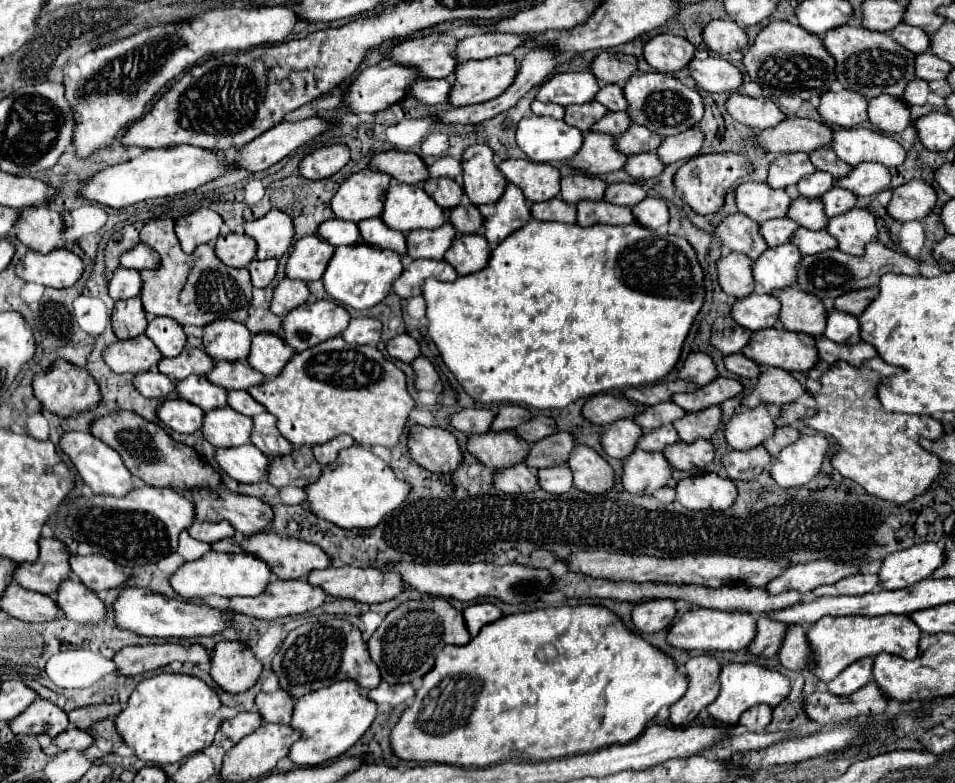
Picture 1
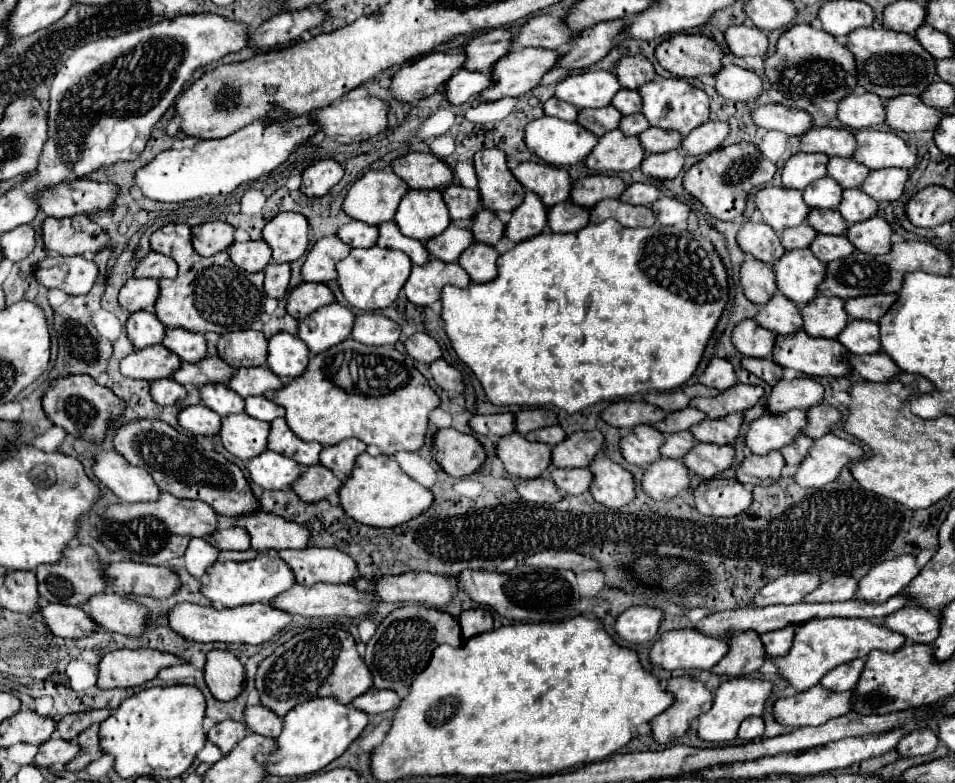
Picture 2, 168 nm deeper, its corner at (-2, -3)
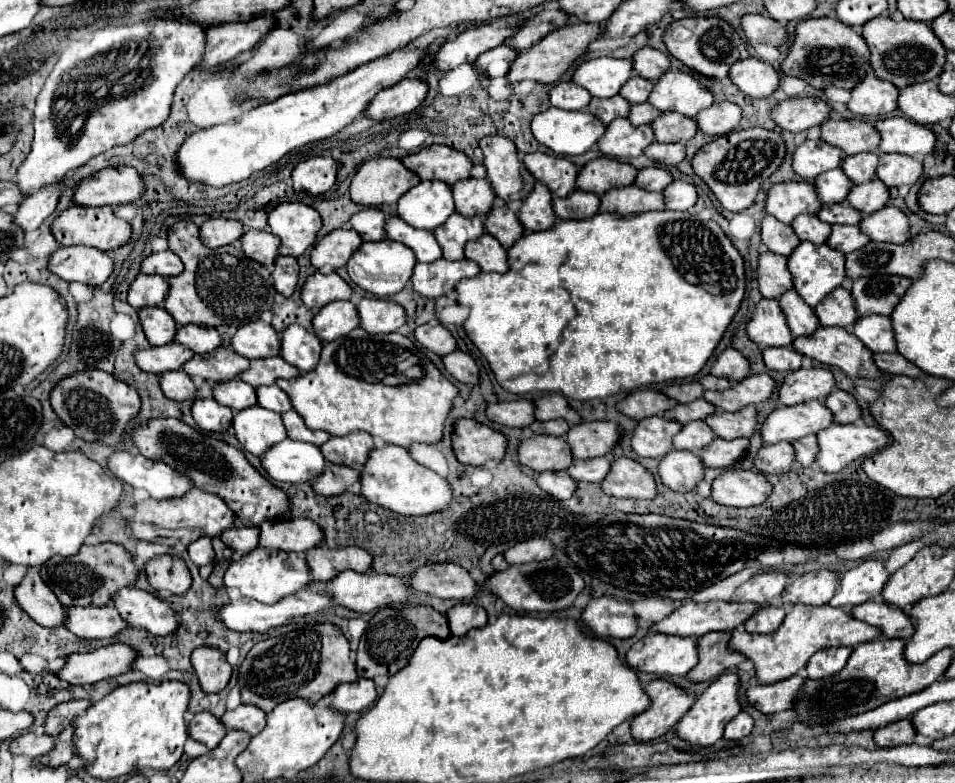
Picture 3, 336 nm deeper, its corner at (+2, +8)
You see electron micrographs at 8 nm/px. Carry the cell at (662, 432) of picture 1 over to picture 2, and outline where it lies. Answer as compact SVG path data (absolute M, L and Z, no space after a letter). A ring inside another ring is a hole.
M680 431L674 435L666 435L666 443L662 445L662 455L670 459L682 459L698 441L690 431Z

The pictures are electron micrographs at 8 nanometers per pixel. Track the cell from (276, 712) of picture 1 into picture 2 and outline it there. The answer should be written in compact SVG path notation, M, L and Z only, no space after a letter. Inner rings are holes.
M254 705L254 707L246 707L244 711L244 719L242 723L256 735L264 735L264 737L272 737L276 739L282 731L282 721L280 717L276 717L272 711L266 711L262 705Z

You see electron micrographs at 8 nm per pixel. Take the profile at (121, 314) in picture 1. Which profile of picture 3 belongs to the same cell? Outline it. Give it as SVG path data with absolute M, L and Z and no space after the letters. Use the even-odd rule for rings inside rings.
M162 306L140 308L138 320L152 346L162 346L162 344L172 342L176 334L176 322Z

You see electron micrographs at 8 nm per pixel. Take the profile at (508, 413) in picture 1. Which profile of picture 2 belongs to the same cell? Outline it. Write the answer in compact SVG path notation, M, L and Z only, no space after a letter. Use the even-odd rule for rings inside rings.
M522 409L516 413L516 431L520 435L550 425L558 425L558 417L550 409Z

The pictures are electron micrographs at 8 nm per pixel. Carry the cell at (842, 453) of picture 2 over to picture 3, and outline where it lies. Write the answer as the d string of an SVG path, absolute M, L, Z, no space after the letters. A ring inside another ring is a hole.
M832 424L816 434L818 456L814 468L822 472L840 472L856 458L872 456L888 444L888 436L882 428L866 424Z

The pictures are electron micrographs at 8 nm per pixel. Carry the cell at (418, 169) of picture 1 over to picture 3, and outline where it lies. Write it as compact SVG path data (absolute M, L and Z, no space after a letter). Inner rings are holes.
M426 146L420 152L400 158L406 168L418 174L420 180L442 180L454 184L468 178L472 162L462 152L450 146Z

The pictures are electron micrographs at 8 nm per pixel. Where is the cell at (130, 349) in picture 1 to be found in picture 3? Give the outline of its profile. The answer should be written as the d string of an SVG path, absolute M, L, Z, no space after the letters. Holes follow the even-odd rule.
M170 342L164 346L150 346L134 352L134 362L138 368L154 374L162 374L168 370L178 370L186 360L190 360L194 352L178 342Z

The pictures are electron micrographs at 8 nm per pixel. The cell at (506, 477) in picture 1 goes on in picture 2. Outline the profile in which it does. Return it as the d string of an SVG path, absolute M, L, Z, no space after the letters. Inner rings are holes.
M550 477L526 481L526 483L518 485L516 489L526 501L532 501L532 503L558 503L564 497Z

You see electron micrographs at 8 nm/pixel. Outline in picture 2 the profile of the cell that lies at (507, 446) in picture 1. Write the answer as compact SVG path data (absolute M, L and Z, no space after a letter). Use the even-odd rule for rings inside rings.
M520 433L498 441L498 457L510 475L522 479L538 479L552 465L552 449L546 443L530 443Z

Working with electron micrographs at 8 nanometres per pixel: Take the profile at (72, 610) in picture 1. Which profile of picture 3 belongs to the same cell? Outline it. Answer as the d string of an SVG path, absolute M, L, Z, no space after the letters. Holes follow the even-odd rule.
M134 586L120 588L116 596L112 596L112 606L128 626L144 628L154 636L166 636L178 628L172 608L146 590L138 590Z

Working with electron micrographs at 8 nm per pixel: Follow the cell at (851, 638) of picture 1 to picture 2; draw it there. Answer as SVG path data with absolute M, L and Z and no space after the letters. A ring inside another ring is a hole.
M828 617L828 619L812 619L808 623L798 625L792 649L782 655L782 657L770 657L766 659L774 661L778 667L780 675L794 687L796 691L804 691L806 687L814 687L814 683L820 683L822 675L826 675L832 667L838 667L846 661L852 661L856 657L866 657L872 649L882 649L882 651L898 651L906 639L894 631L886 631L886 627L862 619L862 617Z

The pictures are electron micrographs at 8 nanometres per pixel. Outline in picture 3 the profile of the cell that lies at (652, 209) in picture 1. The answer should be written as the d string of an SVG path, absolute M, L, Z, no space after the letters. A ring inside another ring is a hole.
M674 180L672 184L668 184L664 190L662 190L662 196L664 196L664 204L668 210L688 210L696 204L696 190L692 184L688 182L682 182L682 180Z

